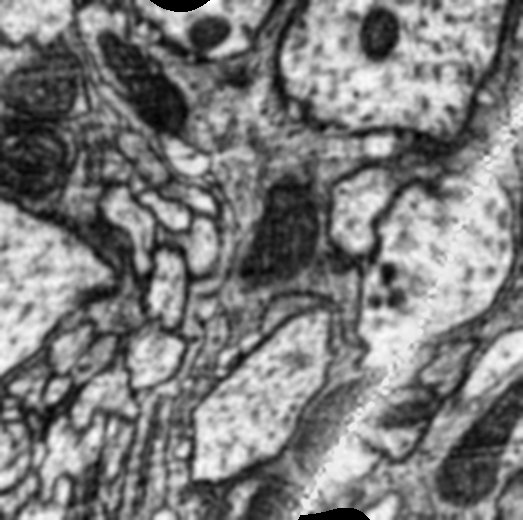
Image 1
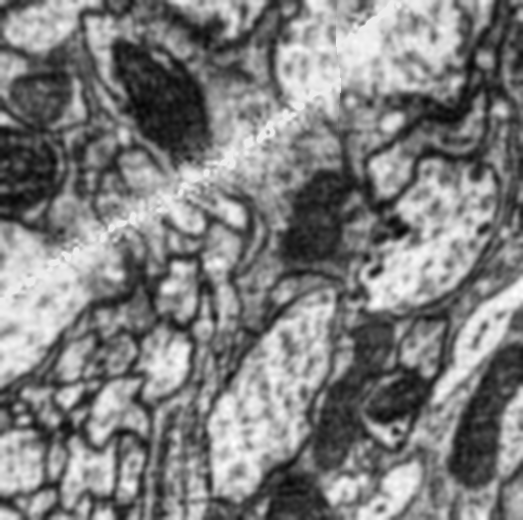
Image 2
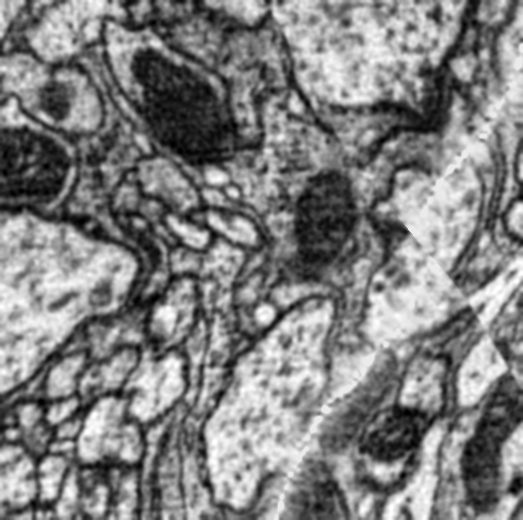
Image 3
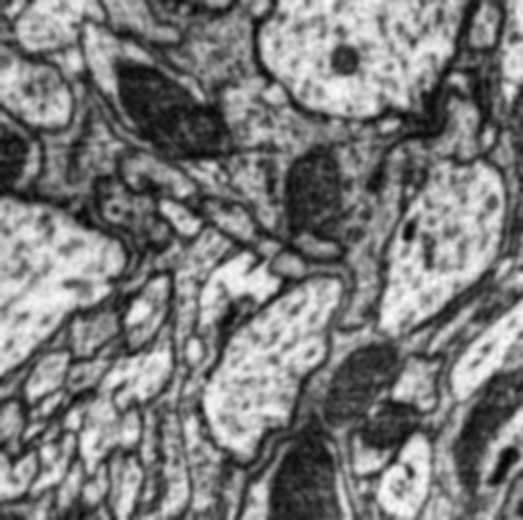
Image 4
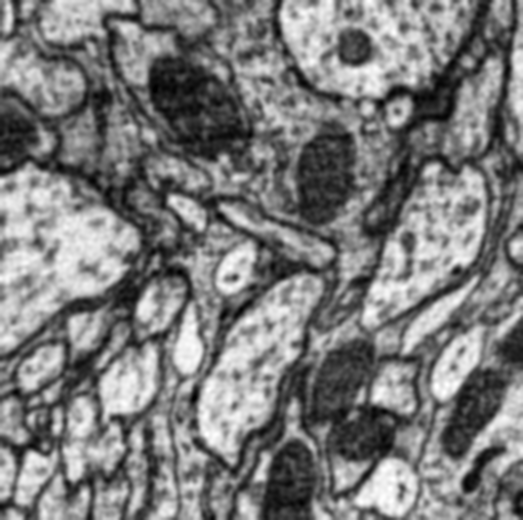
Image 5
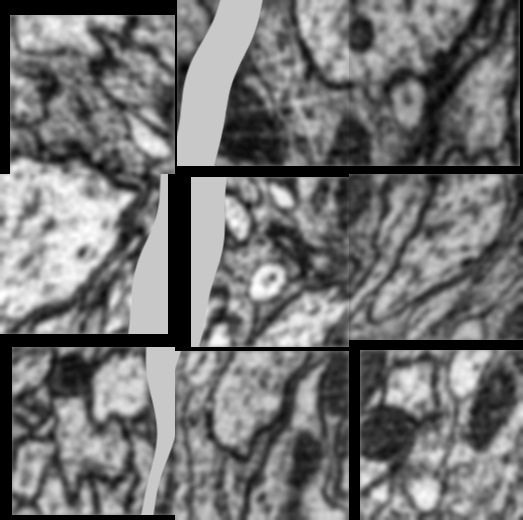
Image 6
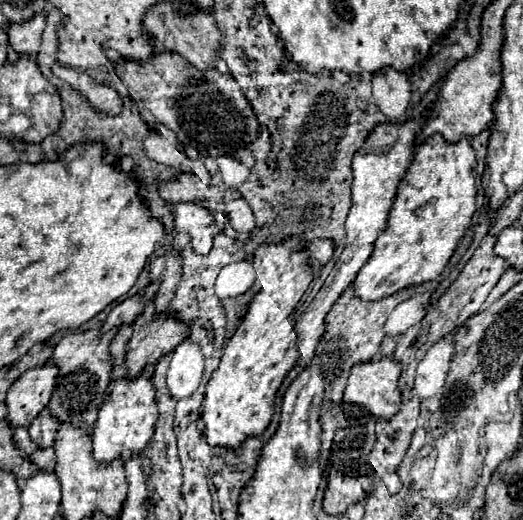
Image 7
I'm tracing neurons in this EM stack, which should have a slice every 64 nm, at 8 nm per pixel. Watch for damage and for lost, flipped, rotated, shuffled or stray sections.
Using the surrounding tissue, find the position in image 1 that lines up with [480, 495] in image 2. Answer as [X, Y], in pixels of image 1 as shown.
[480, 504]

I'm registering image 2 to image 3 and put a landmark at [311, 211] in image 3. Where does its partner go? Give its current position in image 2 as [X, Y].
[312, 200]

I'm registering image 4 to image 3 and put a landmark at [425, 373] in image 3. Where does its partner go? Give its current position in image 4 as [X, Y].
[426, 367]

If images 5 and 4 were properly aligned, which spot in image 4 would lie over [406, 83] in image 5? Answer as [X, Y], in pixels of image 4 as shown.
[394, 94]

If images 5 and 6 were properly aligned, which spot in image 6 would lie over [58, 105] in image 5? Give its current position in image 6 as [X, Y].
[41, 106]

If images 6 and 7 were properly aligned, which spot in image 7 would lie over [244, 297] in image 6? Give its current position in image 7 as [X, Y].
[216, 301]

